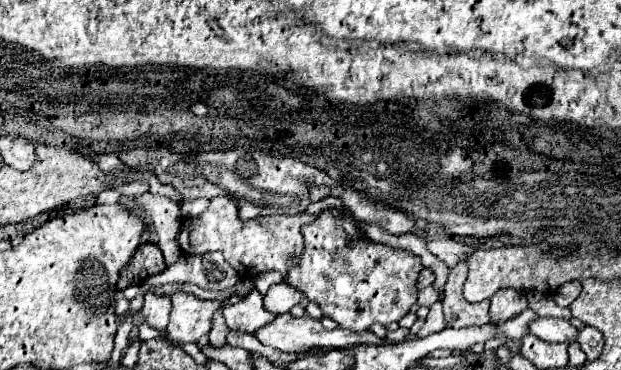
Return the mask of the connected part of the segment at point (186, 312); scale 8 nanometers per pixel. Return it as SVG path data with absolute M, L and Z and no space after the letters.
M172 294L170 324L166 326L166 340L178 348L198 342L212 328L214 314L220 310L216 300L200 300L192 294Z

